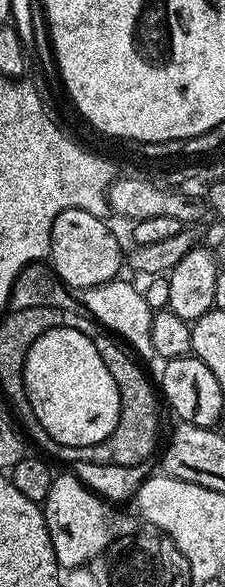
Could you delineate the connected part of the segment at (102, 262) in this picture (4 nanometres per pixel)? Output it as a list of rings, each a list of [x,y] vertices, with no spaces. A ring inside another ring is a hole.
[[[68,208],[55,218],[51,226],[48,259],[66,288],[84,290],[118,279],[121,264],[123,268],[123,252],[121,256],[121,244],[105,223],[102,217],[82,208]]]

